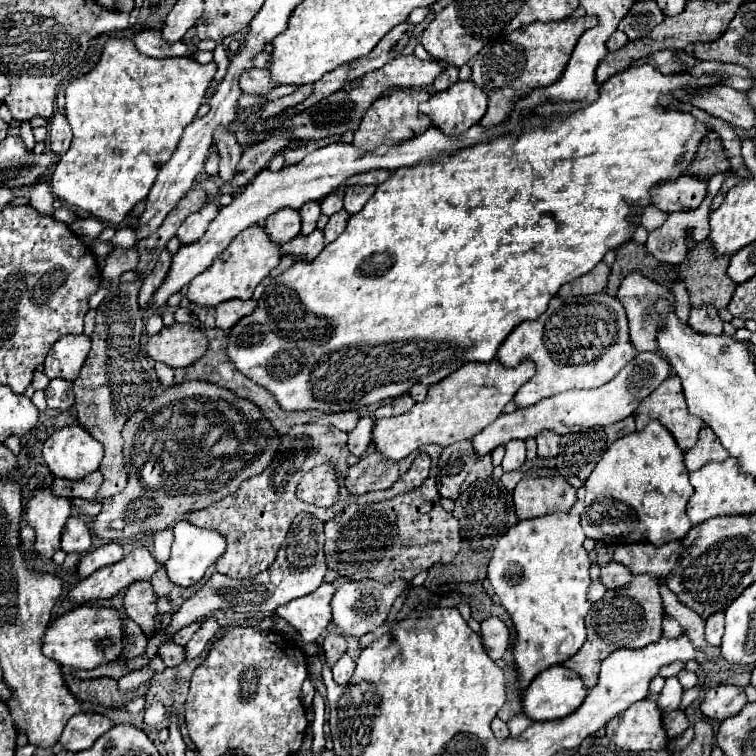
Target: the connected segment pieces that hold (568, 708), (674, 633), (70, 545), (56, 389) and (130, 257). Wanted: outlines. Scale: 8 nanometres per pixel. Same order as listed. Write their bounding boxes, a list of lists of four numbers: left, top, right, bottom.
[[522,664,588,720],[662,616,684,638],[62,516,92,554],[46,380,74,410],[90,248,138,308]]

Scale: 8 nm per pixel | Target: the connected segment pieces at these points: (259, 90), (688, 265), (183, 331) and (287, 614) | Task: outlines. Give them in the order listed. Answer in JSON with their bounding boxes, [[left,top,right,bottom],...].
[[240,68,274,96],[678,240,736,310],[146,324,206,368],[276,584,336,642]]

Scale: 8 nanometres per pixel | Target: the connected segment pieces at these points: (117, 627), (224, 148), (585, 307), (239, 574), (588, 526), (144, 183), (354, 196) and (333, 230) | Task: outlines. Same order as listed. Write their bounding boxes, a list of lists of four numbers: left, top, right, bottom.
[[42,604,126,670],[214,128,242,186],[496,292,636,408],[186,424,350,578],[582,420,694,546],[50,38,216,224],[344,186,374,214],[324,210,348,244]]

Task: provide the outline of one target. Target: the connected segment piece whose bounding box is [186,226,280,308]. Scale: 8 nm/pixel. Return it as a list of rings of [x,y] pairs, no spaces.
[[[250,226],[244,232],[240,232],[238,238],[232,240],[230,248],[226,248],[226,252],[218,256],[218,260],[214,260],[214,264],[210,264],[206,272],[198,274],[190,282],[186,296],[198,308],[214,308],[216,304],[232,298],[238,300],[252,298],[254,288],[270,274],[272,268],[278,266],[278,262],[280,262],[280,246],[268,238],[264,228]]]

